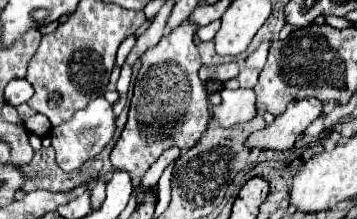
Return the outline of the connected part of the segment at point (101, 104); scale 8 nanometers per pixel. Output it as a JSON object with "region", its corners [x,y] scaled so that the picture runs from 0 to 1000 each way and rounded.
{"region":[[[291,443],[263,452],[258,470],[246,470],[241,498],[213,507],[213,525],[196,553],[140,598],[146,671],[157,689],[157,735],[179,781],[207,781],[230,763],[235,735],[275,708],[291,680],[291,662],[314,635],[314,616],[319,616],[319,516],[314,516],[314,479]]]}

